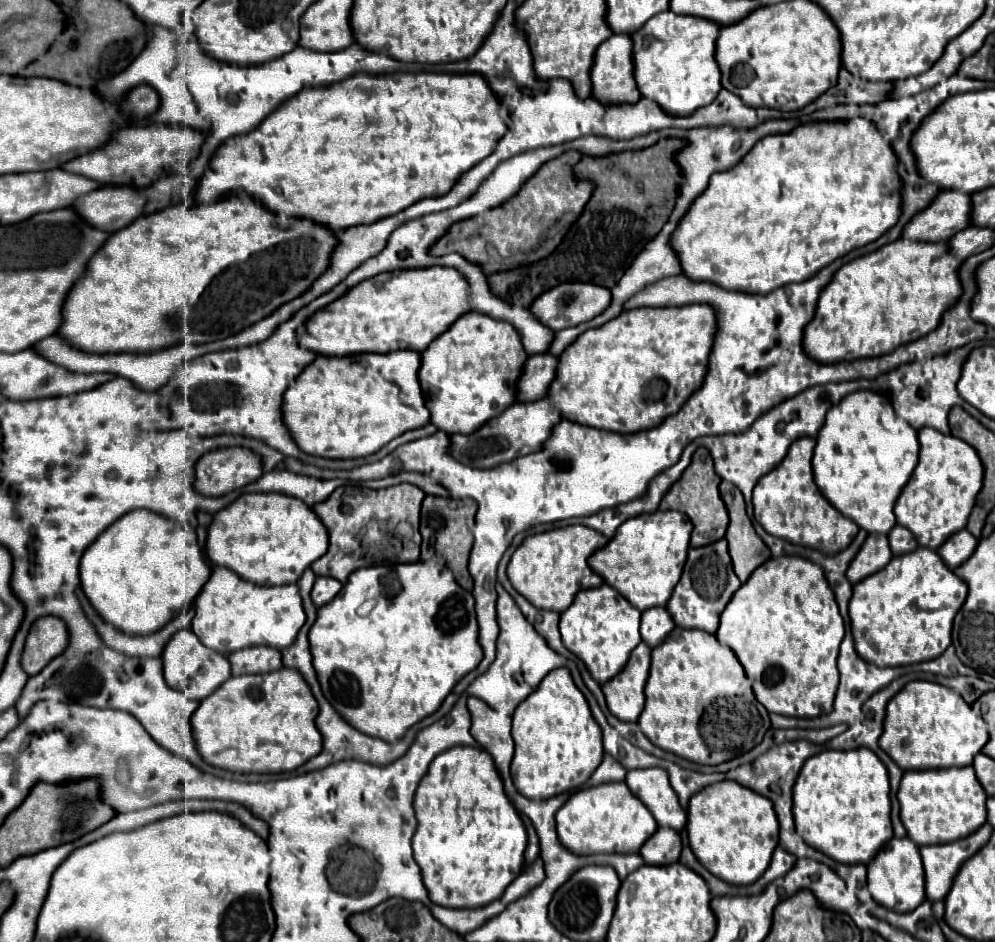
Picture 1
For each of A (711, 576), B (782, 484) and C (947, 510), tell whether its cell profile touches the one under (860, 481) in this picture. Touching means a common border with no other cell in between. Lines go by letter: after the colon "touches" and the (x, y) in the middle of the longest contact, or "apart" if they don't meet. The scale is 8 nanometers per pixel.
A: apart
B: touches (822, 493)
C: touches (909, 479)

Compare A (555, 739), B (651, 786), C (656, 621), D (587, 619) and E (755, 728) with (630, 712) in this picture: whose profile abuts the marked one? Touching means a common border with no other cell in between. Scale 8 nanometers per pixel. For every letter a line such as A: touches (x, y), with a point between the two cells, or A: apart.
A: apart
B: apart
C: touches (646, 644)
D: touches (624, 666)
E: touches (645, 685)

